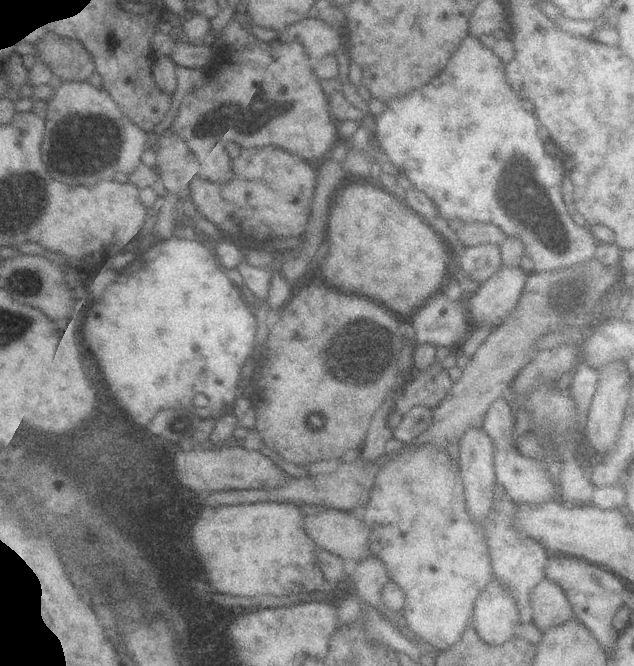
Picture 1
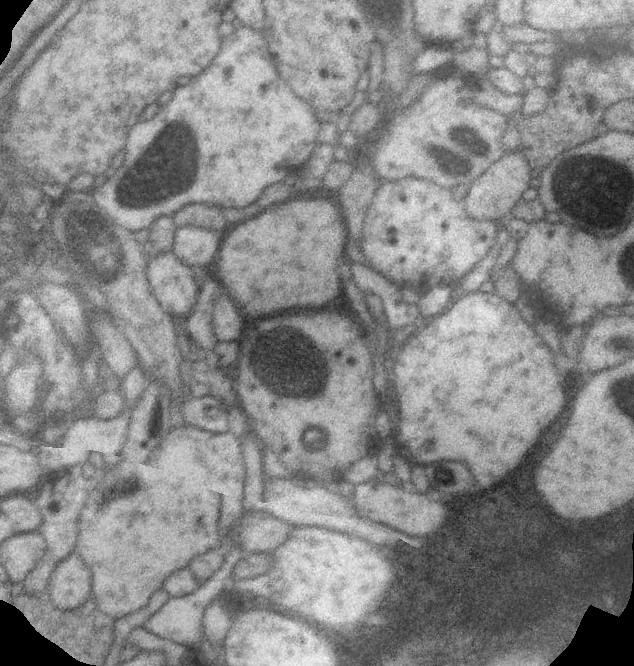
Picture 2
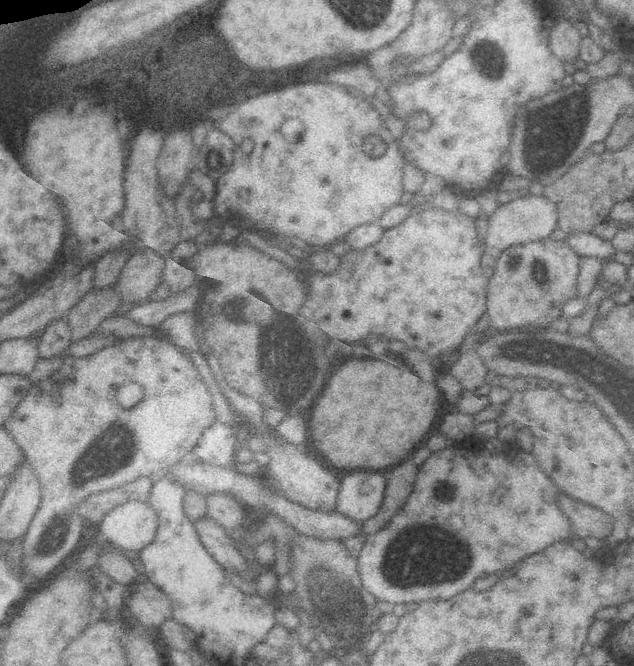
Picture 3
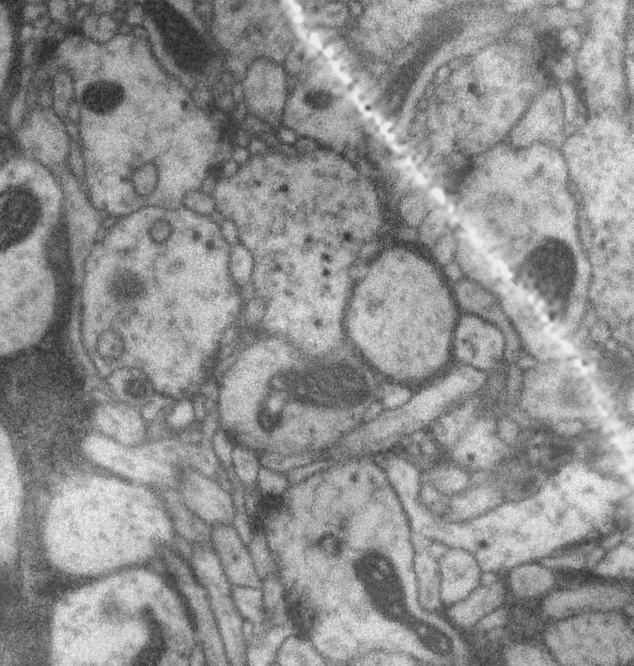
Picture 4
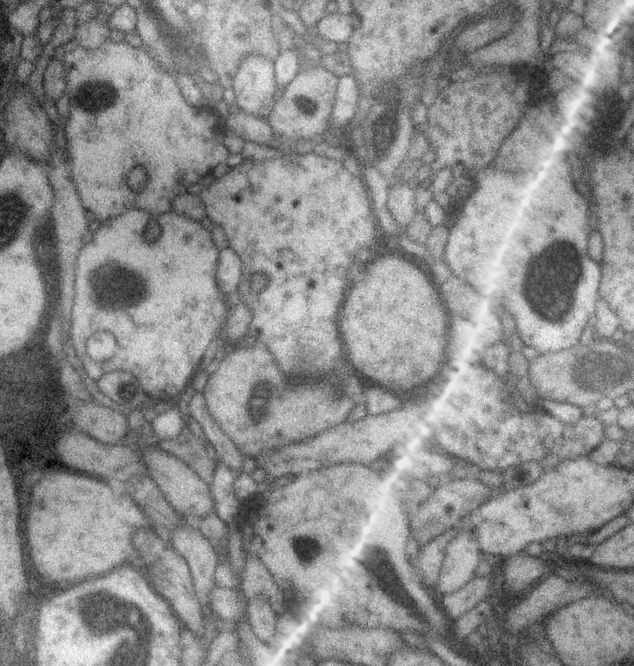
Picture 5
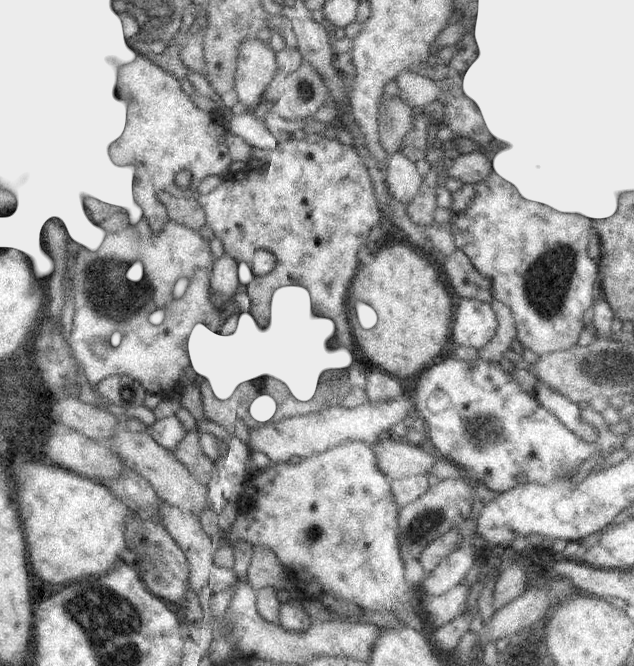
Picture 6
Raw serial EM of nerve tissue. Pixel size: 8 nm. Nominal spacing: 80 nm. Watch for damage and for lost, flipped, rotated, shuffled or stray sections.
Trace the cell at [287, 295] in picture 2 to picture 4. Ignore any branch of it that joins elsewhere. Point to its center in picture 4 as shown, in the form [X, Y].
[401, 317]

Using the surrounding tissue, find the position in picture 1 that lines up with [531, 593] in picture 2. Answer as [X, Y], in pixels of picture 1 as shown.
[41, 518]

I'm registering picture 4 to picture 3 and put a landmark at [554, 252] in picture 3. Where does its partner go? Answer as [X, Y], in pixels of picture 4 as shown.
[306, 77]

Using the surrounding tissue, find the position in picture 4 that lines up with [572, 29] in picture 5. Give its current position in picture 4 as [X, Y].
[573, 16]

